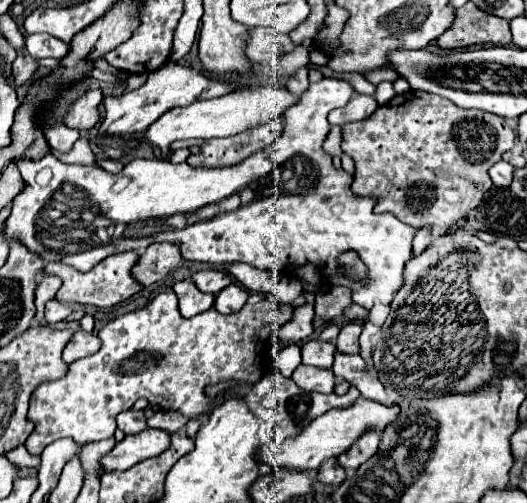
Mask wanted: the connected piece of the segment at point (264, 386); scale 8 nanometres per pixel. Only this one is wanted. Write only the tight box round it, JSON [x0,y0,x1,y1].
[244,367,360,437]

